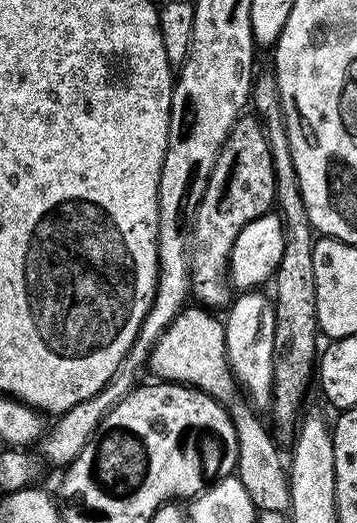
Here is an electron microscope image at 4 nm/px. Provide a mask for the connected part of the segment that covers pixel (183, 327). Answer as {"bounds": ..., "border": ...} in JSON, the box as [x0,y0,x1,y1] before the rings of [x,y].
{"bounds":[147,304,237,402],"border":[[[195,304],[185,306],[161,334],[151,353],[148,353],[147,368],[156,375],[154,376],[156,379],[185,384],[209,394],[215,400],[228,402],[227,400],[231,399],[235,392],[237,393],[237,385],[226,360],[224,323],[213,316],[216,315],[204,307]]]}

